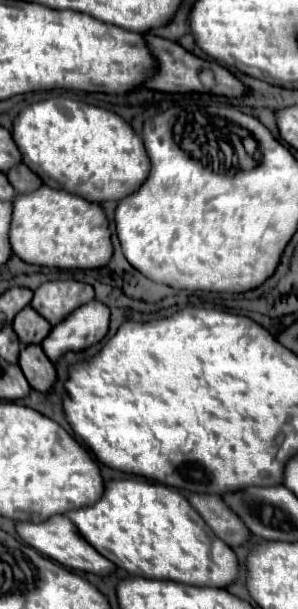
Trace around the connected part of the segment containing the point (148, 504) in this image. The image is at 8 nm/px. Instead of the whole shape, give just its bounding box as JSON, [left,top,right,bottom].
[64,480,238,588]

